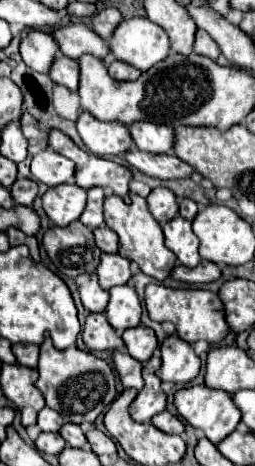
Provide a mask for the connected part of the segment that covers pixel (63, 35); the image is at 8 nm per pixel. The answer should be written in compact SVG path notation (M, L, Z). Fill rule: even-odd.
M70 24L52 32L56 42L60 44L62 54L68 58L78 60L82 54L92 54L96 58L106 58L110 54L108 44L88 26L84 24Z

